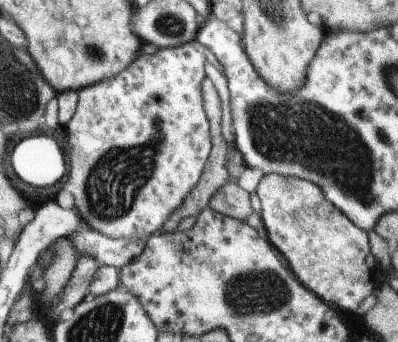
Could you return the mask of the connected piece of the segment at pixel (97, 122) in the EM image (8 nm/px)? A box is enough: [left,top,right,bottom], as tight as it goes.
[63,41,211,240]

